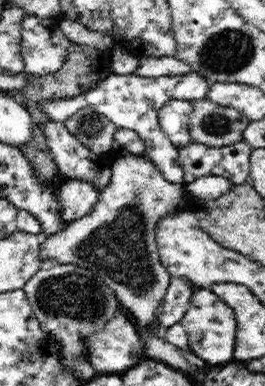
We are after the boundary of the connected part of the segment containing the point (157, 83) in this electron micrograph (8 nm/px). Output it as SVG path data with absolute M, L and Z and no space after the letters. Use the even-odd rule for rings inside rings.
M194 71L175 77L140 77L135 73L127 75L118 75L117 73L117 75L108 75L105 79L98 81L91 90L77 95L76 98L40 103L40 106L42 106L42 110L46 110L52 116L52 121L62 123L66 122L71 115L76 114L78 110L89 107L96 113L104 115L118 128L134 131L146 145L148 159L160 170L162 176L170 183L181 184L183 169L178 161L179 150L170 142L160 127L159 111L171 99L186 99L193 102L208 97L211 85L206 77L202 77Z

